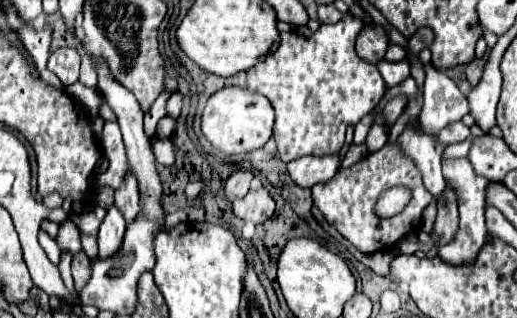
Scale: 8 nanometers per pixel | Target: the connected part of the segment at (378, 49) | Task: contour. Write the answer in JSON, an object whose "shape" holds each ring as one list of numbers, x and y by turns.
{"shape":[[372,22,362,28,362,32,356,38,356,52,360,58,376,64,380,58,384,58,388,48,388,32,384,26]]}

